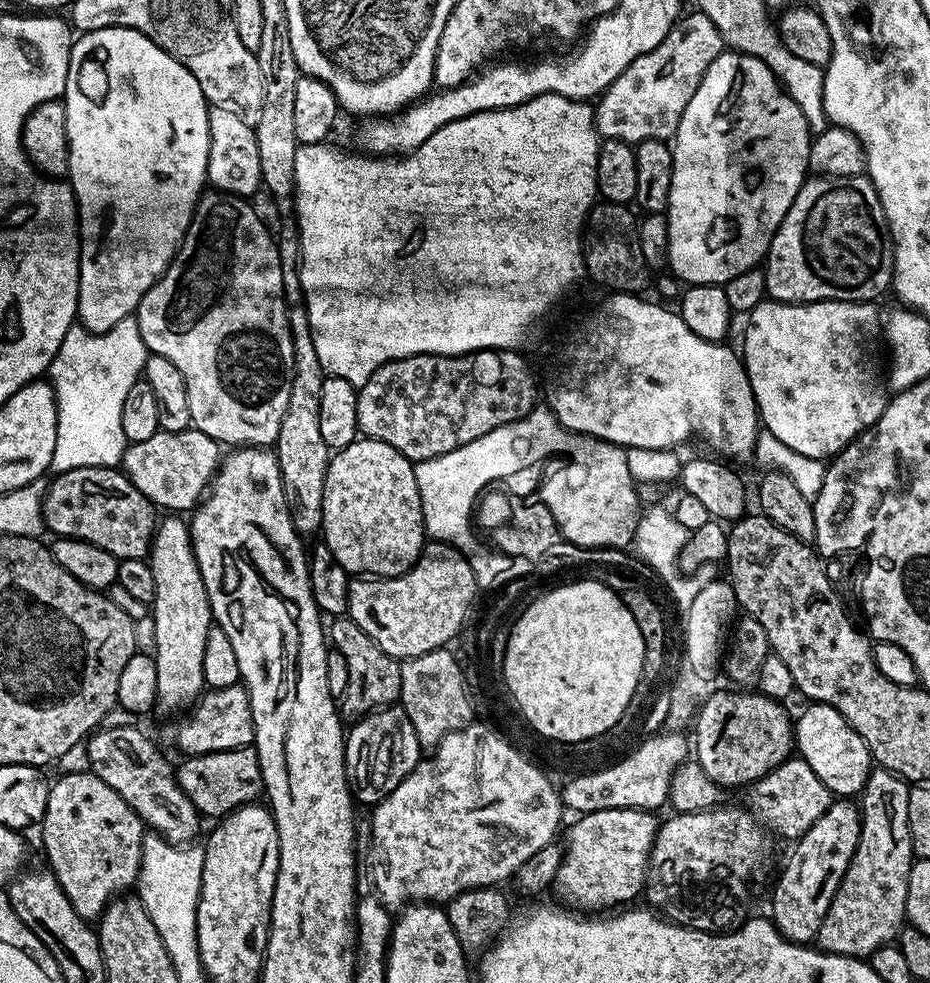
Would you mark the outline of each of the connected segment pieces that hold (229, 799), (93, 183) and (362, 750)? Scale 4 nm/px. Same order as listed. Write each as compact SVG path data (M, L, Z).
M255 747L235 748L225 752L207 752L201 756L188 756L175 769L180 788L190 798L201 817L223 818L240 807L261 799L264 779L260 769L260 759Z
M103 28L86 32L75 37L72 53L66 57L66 75L62 97L68 135L68 175L70 187L76 196L76 211L80 230L80 285L78 286L78 322L88 332L105 332L110 326L118 326L122 318L133 315L142 302L146 290L154 286L156 279L168 269L168 263L176 257L182 238L192 221L192 215L206 188L208 178L208 109L202 90L186 70L166 50L158 47L133 28Z
M385 706L375 712L370 712L367 716L362 717L361 720L355 721L355 723L347 729L346 739L344 741L344 773L348 776L348 786L352 789L353 797L355 797L359 803L360 800L362 803L368 804L367 806L375 806L382 803L391 792L398 790L398 786L415 770L416 765L420 763L421 759L422 749L418 742L418 734L414 734L414 725L411 724L410 718L405 714L403 708L399 706Z

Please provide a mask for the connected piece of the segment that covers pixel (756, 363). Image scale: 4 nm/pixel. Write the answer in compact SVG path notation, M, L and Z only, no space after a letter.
M765 298L755 309L747 313L746 320L748 320L748 325L744 328L744 352L742 351L742 359L744 362L744 369L748 371L752 393L756 399L758 420L767 432L774 434L774 438L778 438L778 442L786 442L786 446L790 446L790 450L798 450L798 454L806 454L806 458L810 458L811 460L827 461L829 458L834 458L851 442L851 440L857 439L861 434L867 433L869 429L878 422L878 418L884 413L884 408L890 403L890 392L886 387L885 377L882 375L882 364L881 361L880 364L876 361L876 343L879 345L882 340L882 316L879 311L876 313L876 306L877 305L872 302L857 302L855 300L820 300L817 304L782 304L778 300Z

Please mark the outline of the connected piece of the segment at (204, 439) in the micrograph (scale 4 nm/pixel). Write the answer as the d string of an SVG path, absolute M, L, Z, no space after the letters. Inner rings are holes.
M190 426L181 432L159 431L154 438L141 438L128 444L124 449L122 471L157 509L168 508L164 510L172 514L188 514L204 499L212 481L216 479L221 459L221 445Z

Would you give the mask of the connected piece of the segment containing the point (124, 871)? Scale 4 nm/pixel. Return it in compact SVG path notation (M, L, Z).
M90 770L83 771L68 772L56 781L51 781L42 829L44 828L44 848L48 851L47 867L62 886L66 898L70 898L70 906L74 906L76 913L83 920L96 922L112 900L127 893L127 888L137 883L146 825L122 797L114 794L114 790L102 782L102 778Z

